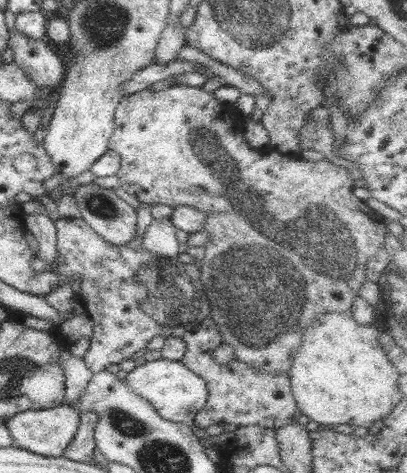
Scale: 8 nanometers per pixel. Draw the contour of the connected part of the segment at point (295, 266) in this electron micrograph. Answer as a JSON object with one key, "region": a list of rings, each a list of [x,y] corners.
{"region":[[[184,85],[171,86],[168,89],[154,91],[144,89],[134,95],[124,96],[114,113],[114,134],[109,139],[109,149],[121,158],[120,170],[116,173],[120,187],[134,195],[146,207],[163,203],[170,207],[190,206],[207,213],[204,231],[210,234],[210,242],[205,247],[205,256],[200,260],[202,271],[201,280],[205,285],[205,294],[210,302],[210,317],[222,334],[223,343],[232,346],[235,351],[234,359],[252,365],[262,373],[276,375],[284,373],[289,376],[292,369],[291,355],[301,344],[301,331],[305,330],[314,318],[325,313],[343,312],[351,308],[354,298],[358,295],[362,284],[367,280],[366,260],[372,257],[382,246],[386,246],[386,237],[390,235],[390,221],[370,208],[364,201],[352,193],[354,177],[350,170],[334,165],[329,160],[308,163],[299,156],[280,154],[278,151],[260,153],[245,142],[242,133],[242,123],[234,111],[216,100],[213,93],[204,88],[187,87]]]}

